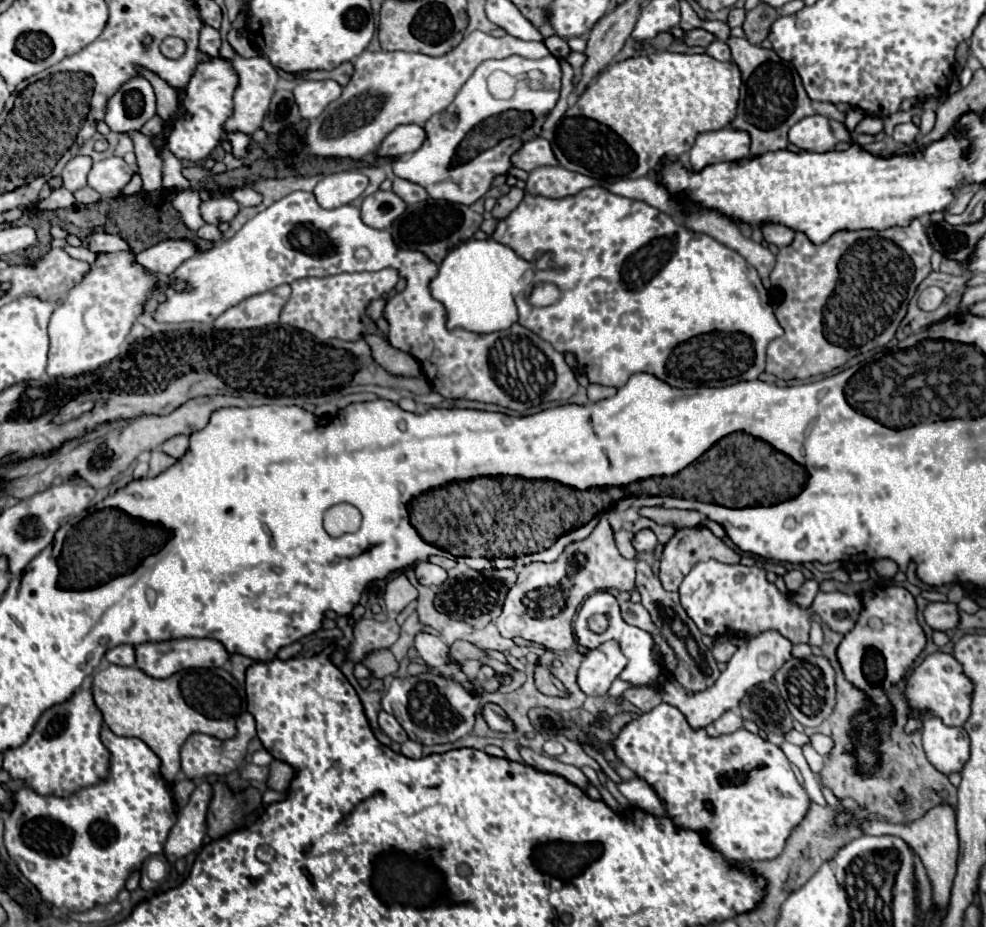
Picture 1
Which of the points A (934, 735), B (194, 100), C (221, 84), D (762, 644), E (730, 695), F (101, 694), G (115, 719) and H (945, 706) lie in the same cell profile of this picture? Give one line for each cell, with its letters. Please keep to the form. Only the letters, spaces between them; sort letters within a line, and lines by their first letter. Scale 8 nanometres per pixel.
A
B C
D E
F G
H

